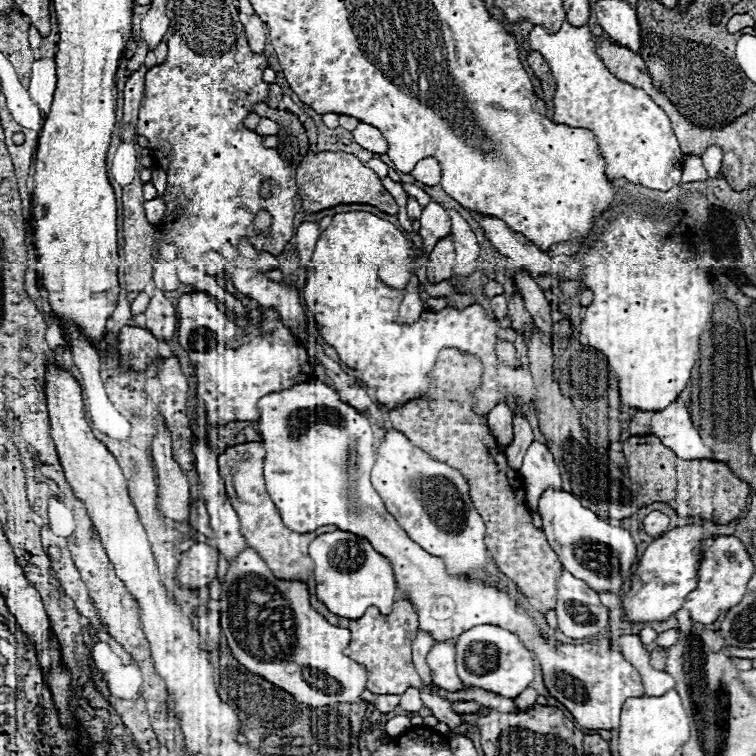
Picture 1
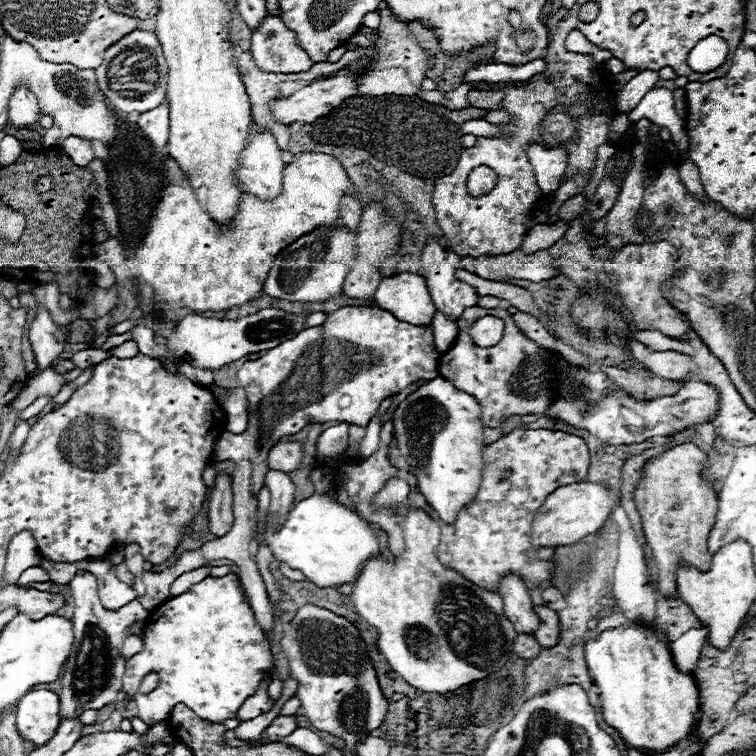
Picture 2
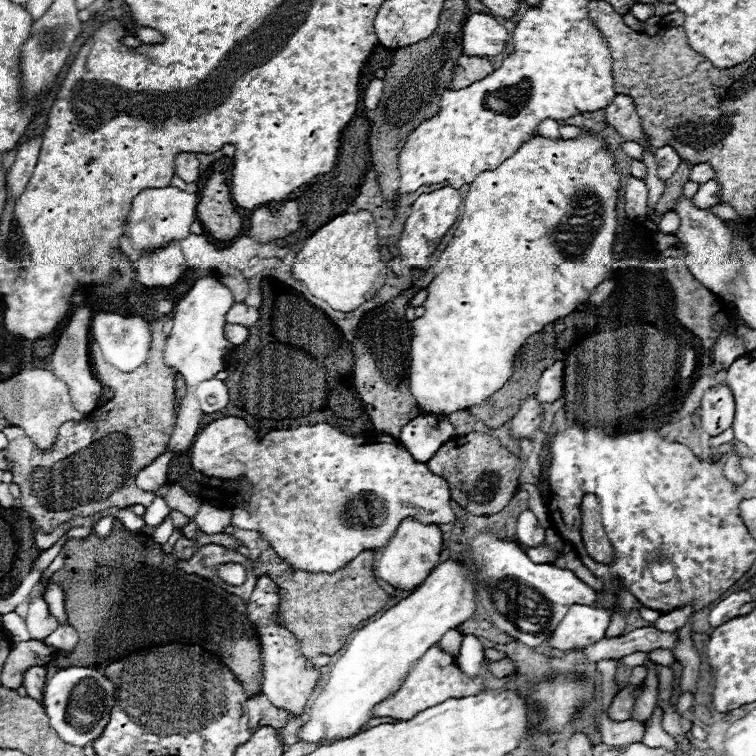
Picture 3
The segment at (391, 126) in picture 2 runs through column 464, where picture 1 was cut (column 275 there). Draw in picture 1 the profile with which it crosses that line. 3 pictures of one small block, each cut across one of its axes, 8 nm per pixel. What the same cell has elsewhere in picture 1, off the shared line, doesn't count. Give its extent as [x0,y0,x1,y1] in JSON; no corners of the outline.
[254,104,308,166]

